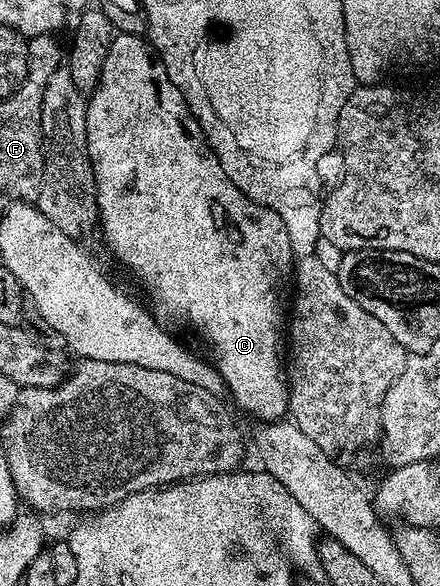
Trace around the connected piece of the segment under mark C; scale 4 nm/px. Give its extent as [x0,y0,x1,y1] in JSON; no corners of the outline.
[87,33,293,423]

